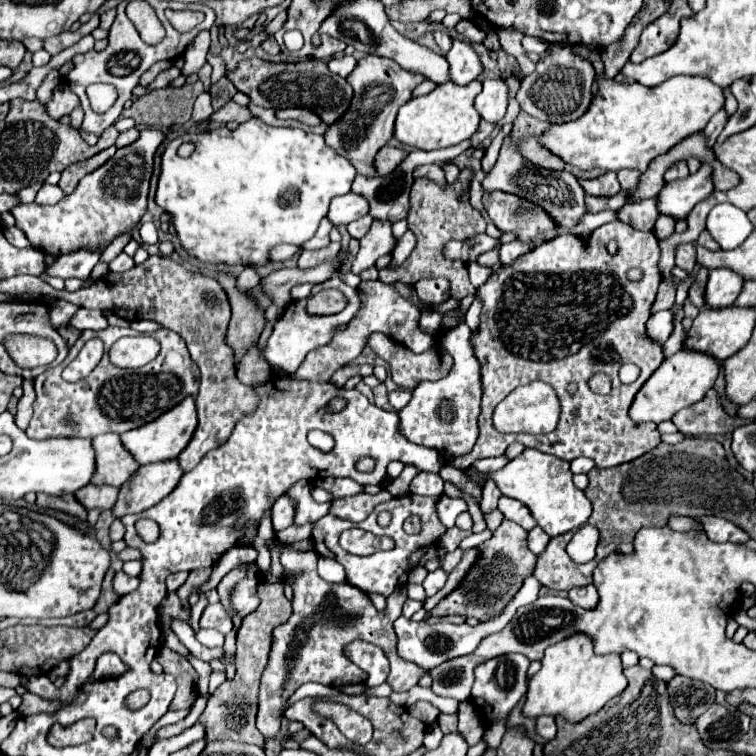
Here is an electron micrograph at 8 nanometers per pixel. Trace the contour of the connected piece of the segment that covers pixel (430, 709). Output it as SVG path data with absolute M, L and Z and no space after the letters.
M416 702L414 706L410 706L410 712L414 712L414 716L418 716L426 724L432 724L434 718L440 714L438 708L434 708L430 702Z

